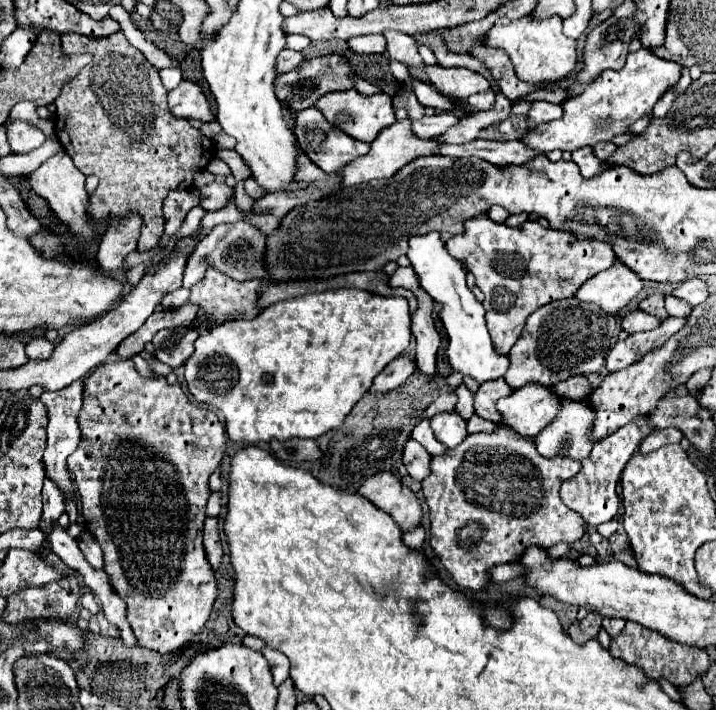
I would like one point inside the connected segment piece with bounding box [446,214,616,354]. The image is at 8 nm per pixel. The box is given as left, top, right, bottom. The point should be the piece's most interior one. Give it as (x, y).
(519, 269)

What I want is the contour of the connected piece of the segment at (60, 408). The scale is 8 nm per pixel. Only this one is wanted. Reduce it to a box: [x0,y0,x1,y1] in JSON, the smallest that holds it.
[40,380,83,496]

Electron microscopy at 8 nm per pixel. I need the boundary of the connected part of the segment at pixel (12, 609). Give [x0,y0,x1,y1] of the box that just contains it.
[4,552,80,624]

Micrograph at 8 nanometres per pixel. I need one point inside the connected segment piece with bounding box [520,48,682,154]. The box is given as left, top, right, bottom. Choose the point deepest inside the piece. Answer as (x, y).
(610, 105)

